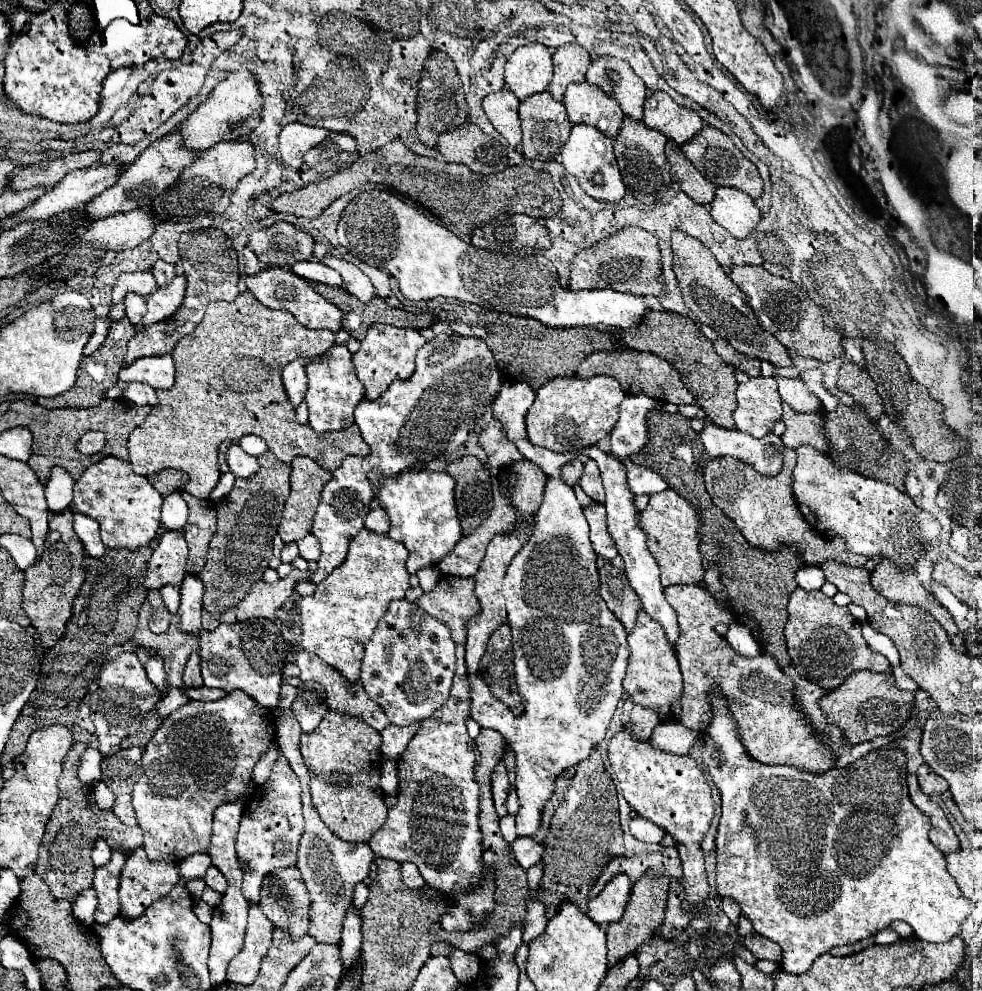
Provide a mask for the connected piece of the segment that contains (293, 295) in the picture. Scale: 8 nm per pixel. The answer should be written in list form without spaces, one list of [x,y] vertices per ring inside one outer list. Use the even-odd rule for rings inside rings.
[[[268,266],[264,270],[260,270],[254,276],[244,276],[242,284],[260,300],[260,304],[272,308],[272,310],[288,310],[290,314],[296,316],[296,320],[300,324],[304,324],[306,328],[312,330],[322,330],[328,328],[332,332],[338,332],[342,328],[342,312],[340,308],[336,308],[336,304],[324,300],[308,280],[296,276],[292,270],[288,268],[280,268],[280,266]]]

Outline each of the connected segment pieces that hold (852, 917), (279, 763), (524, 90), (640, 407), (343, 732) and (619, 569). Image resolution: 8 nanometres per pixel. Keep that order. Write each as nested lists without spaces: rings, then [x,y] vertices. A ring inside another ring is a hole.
[[[712,686],[712,690],[708,692],[708,702],[710,702],[710,722],[708,722],[706,732],[700,736],[700,740],[702,740],[700,754],[702,754],[704,766],[706,766],[712,782],[716,784],[716,788],[720,790],[720,796],[722,796],[722,818],[720,818],[718,834],[716,834],[716,892],[722,898],[736,900],[740,910],[742,910],[742,916],[746,916],[752,922],[754,930],[760,936],[770,938],[770,940],[774,940],[774,942],[778,942],[782,946],[782,950],[784,950],[782,968],[786,972],[802,974],[812,966],[812,962],[820,954],[826,954],[830,948],[844,946],[844,944],[854,944],[854,942],[858,942],[862,938],[870,938],[870,936],[874,936],[874,932],[884,930],[894,920],[908,922],[912,926],[916,938],[926,940],[926,942],[948,942],[950,938],[960,934],[960,928],[962,928],[964,920],[954,918],[956,916],[954,904],[958,904],[960,888],[952,880],[952,876],[948,874],[944,854],[928,838],[930,818],[924,816],[910,802],[906,754],[894,740],[890,744],[886,744],[882,748],[876,748],[870,754],[858,758],[856,762],[852,762],[846,768],[832,768],[832,770],[820,772],[820,774],[810,774],[806,770],[792,768],[792,766],[760,764],[758,760],[752,760],[752,756],[748,756],[744,752],[744,744],[740,740],[740,728],[736,728],[736,720],[734,720],[730,708],[728,708],[728,698],[720,690],[720,686]]]
[[[280,754],[280,758],[272,766],[272,774],[266,784],[258,786],[256,792],[246,802],[246,812],[240,822],[236,852],[244,862],[244,884],[242,894],[250,904],[260,902],[260,884],[264,876],[278,868],[296,866],[298,842],[304,832],[302,804],[300,804],[300,780],[292,768],[288,768],[288,760]]]
[[[528,44],[514,50],[506,62],[504,82],[520,100],[546,92],[552,80],[552,54],[542,44]]]
[[[628,394],[620,404],[620,420],[610,432],[610,454],[612,456],[622,460],[645,446],[648,440],[646,425],[648,410],[676,414],[678,406],[668,404],[668,402],[658,402],[642,394],[634,394],[634,396]]]
[[[328,710],[322,726],[318,726],[312,734],[302,734],[300,740],[300,752],[304,756],[304,762],[310,770],[310,794],[314,800],[314,806],[322,818],[322,822],[342,840],[346,842],[368,842],[370,836],[386,822],[386,804],[384,804],[384,792],[380,788],[380,732],[376,732],[372,726],[356,720],[356,716],[340,714]]]
[[[616,556],[612,558],[612,562],[600,562],[598,574],[600,574],[600,596],[604,598],[606,606],[616,614],[616,618],[624,624],[626,632],[630,632],[636,624],[638,610],[642,606],[636,592],[628,584],[622,558]]]

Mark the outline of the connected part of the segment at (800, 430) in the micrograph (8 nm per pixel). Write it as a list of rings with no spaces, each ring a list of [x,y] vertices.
[[[784,404],[784,414],[782,422],[786,426],[786,432],[782,434],[782,442],[788,448],[798,448],[798,446],[812,446],[820,452],[828,452],[828,440],[824,438],[822,432],[822,410],[810,412],[810,414],[796,414],[788,404]]]

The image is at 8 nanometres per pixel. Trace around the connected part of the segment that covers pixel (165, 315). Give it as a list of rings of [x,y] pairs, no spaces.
[[[174,276],[170,284],[160,286],[156,292],[146,296],[148,302],[148,312],[142,320],[142,326],[156,324],[162,320],[168,320],[170,316],[176,314],[180,304],[184,302],[186,296],[186,278],[184,276]]]

